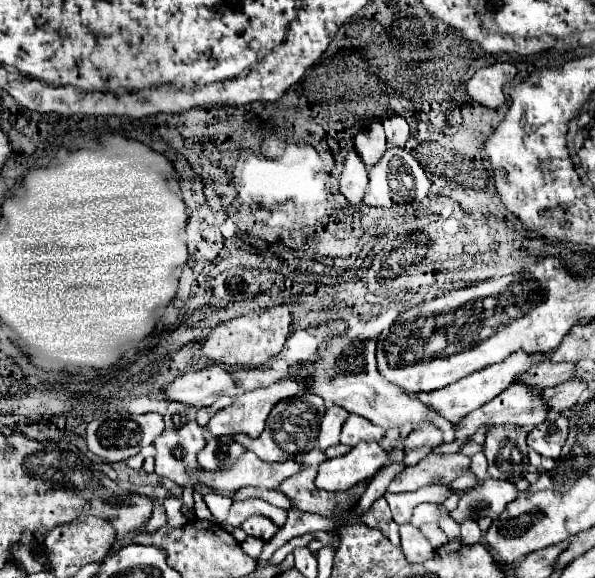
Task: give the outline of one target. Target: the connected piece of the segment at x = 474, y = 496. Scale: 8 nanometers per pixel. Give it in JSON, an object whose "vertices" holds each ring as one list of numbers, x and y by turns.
{"vertices":[[486,478,482,484,476,484,472,490,464,492,458,506,448,512,448,516,456,524,462,524,466,520,478,520,482,516,496,518,504,512,506,504,516,498,516,494,518,490,512,482]]}

